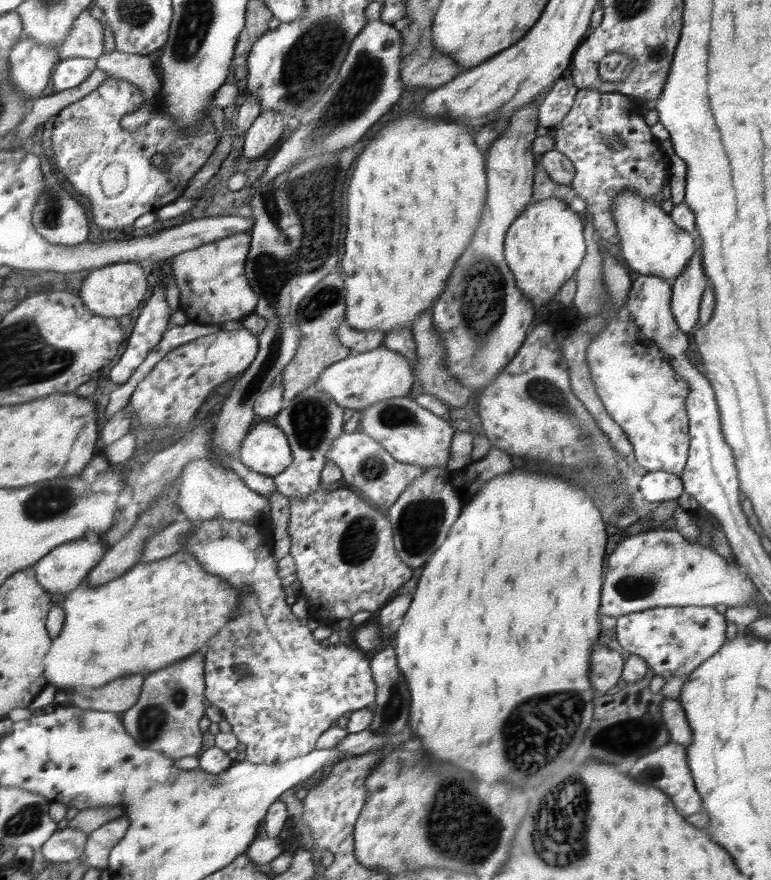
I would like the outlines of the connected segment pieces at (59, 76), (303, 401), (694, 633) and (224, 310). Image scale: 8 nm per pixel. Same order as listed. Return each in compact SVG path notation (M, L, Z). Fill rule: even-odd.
M74 57L61 59L52 73L52 90L65 91L82 84L97 69L93 58Z
M310 386L292 401L286 402L286 408L275 416L274 424L284 431L293 456L293 461L280 474L272 476L280 494L288 498L301 498L314 494L319 489L322 484L321 472L326 466L329 448L334 439L343 433L343 409L334 403L332 396L316 390L315 386Z
M654 607L617 618L619 646L629 654L637 654L665 680L661 693L678 700L682 687L694 669L716 654L725 644L727 621L714 607Z
M242 231L181 252L170 259L173 277L181 290L179 309L190 322L222 325L228 320L240 321L255 312L257 296L244 274L249 246L250 236Z

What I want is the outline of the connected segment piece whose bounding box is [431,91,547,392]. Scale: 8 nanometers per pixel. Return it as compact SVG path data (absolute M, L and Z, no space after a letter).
M547 91L543 92L537 100L515 110L515 117L508 118L509 127L499 135L498 140L493 142L489 148L488 162L486 162L486 174L488 174L488 198L481 214L480 226L474 232L472 246L466 248L464 258L460 258L460 266L456 266L456 274L452 274L452 286L448 286L439 300L436 301L436 308L432 308L434 315L435 330L440 333L445 343L447 357L445 358L446 371L456 377L464 387L476 389L480 392L488 387L500 375L500 371L508 366L515 358L526 340L526 332L534 320L533 302L528 300L522 290L516 288L515 276L506 261L506 236L511 225L525 212L528 202L534 200L532 194L532 180L534 176L534 140L535 130L540 123L527 123L528 118L532 120L538 116L539 104L545 97Z

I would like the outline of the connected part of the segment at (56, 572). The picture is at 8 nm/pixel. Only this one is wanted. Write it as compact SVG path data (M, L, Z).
M86 537L60 545L34 565L38 581L44 586L44 589L48 589L54 594L63 595L71 592L71 590L77 588L77 586L81 584L82 579L103 560L108 546L104 540L103 542L101 540L98 542L90 542Z

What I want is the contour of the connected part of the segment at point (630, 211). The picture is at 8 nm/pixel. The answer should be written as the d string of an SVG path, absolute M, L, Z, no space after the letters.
M622 189L611 206L620 237L619 250L628 268L639 275L656 275L672 282L685 268L698 248L697 239L680 228L670 214L654 203L654 198L644 198L633 190Z

